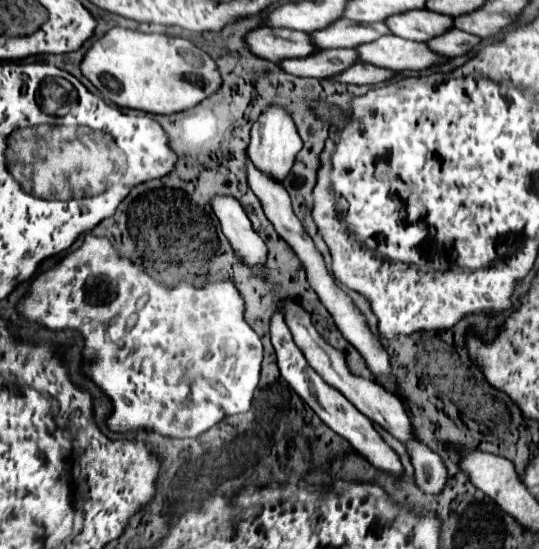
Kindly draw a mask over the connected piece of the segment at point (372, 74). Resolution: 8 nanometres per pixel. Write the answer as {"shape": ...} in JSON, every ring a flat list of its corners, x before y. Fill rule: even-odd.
{"shape":[[358,62,352,68,344,70,342,74,334,76,334,80,346,82,346,84,380,84,380,82,392,80,394,76,396,76,396,72,392,72,388,68,378,68,368,62]]}

